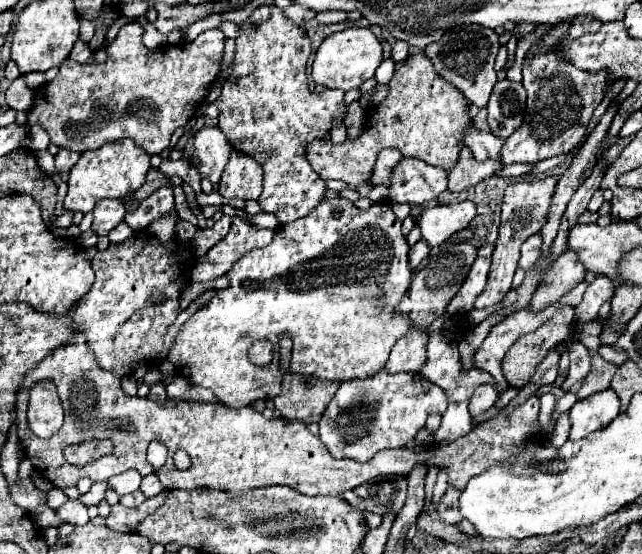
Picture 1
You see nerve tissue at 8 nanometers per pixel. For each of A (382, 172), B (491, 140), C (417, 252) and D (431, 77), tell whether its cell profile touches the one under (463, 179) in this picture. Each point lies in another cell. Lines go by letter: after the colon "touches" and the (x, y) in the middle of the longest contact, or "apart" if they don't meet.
A: apart
B: touches (476, 159)
C: apart
D: touches (458, 159)

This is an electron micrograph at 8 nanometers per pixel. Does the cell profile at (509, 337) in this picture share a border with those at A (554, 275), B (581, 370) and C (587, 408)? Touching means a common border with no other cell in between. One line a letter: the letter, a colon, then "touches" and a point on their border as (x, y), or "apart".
A: touches (554, 302)
B: apart
C: apart

